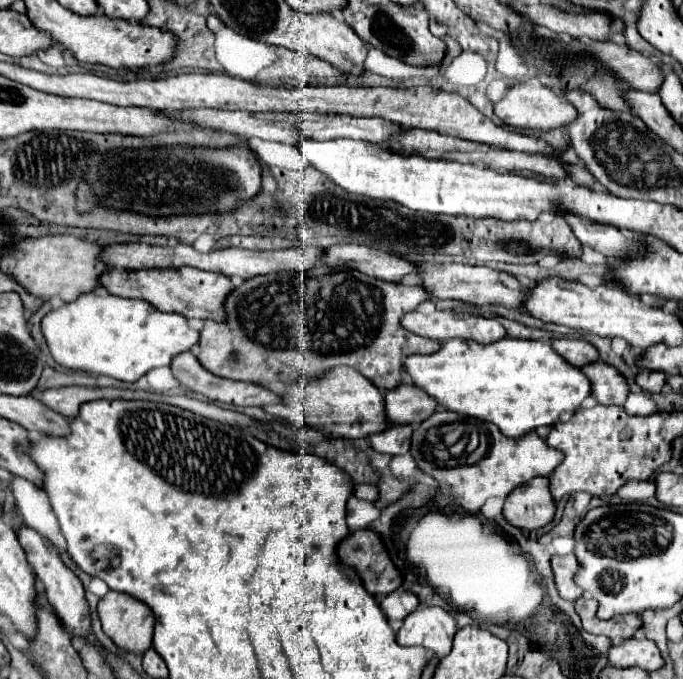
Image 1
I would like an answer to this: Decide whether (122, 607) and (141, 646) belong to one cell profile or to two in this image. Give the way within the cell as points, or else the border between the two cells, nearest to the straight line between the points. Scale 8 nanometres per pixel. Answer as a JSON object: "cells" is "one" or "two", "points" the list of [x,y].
{"cells":"one","points":[[131,607]]}

